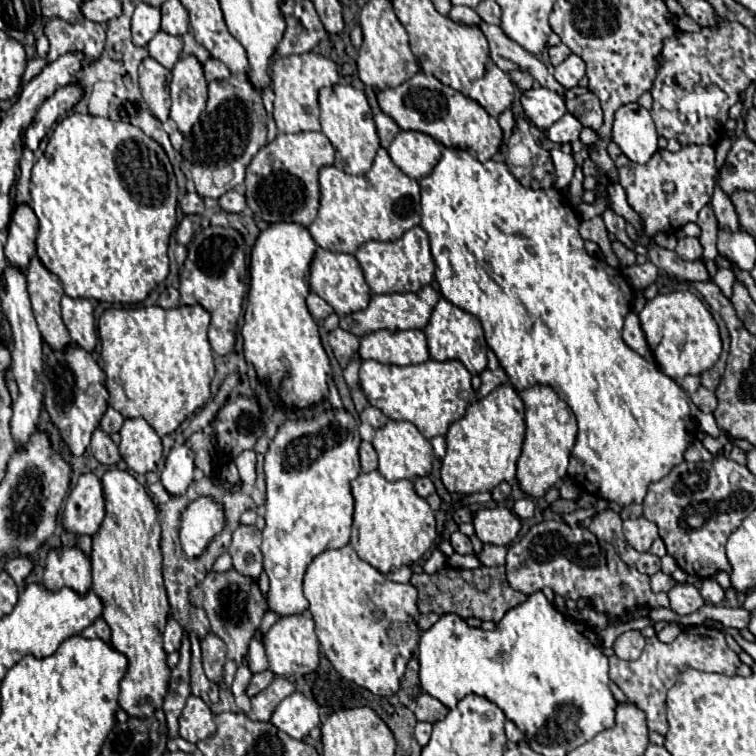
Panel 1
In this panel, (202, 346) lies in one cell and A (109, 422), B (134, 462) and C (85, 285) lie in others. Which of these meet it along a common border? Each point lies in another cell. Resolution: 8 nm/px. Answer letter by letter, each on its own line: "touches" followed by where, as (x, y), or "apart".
A: touches (117, 411)
B: touches (148, 423)
C: touches (132, 305)

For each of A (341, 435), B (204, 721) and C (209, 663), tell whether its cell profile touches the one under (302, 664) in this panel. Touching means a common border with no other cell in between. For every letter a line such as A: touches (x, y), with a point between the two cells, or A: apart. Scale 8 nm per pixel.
A: touches (293, 614)
B: apart
C: apart

